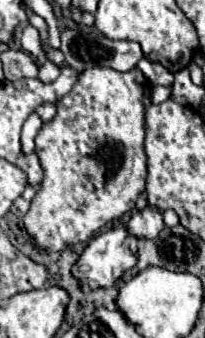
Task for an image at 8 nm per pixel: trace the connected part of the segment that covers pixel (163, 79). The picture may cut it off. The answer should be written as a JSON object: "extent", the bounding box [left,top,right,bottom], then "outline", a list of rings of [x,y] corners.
{"extent":[138,58,174,86],"outline":[[[142,58],[140,64],[138,64],[138,68],[142,70],[142,74],[144,74],[152,84],[172,86],[172,82],[174,82],[172,72],[168,72],[168,70],[166,70],[162,64],[158,64],[158,62],[150,62],[150,60]]]}

